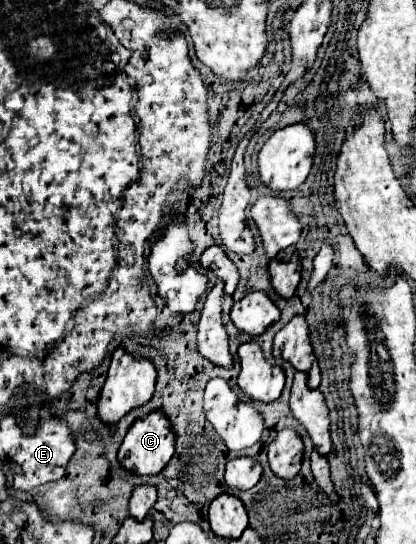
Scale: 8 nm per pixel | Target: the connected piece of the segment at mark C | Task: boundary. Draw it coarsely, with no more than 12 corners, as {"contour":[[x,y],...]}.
{"contour":[[162,410],[134,420],[118,458],[140,476],[174,456],[176,434]]}

